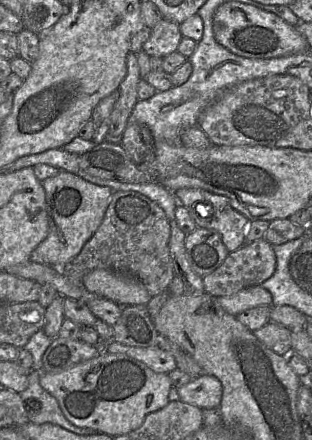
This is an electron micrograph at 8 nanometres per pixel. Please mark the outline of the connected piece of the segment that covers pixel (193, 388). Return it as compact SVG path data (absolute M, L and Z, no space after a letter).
M203 373L178 388L181 401L196 405L201 409L219 408L222 392L223 387L220 380Z

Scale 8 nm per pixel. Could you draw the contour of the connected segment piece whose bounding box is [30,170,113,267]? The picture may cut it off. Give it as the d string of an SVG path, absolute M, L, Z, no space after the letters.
M59 170L56 175L46 178L41 183L45 191L49 232L46 238L34 249L30 260L53 267L62 267L80 253L83 246L101 225L110 204L113 190L107 186L88 182L79 175L65 170Z

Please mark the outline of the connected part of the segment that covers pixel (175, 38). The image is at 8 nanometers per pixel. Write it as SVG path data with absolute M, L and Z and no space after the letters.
M162 18L153 28L142 50L150 57L164 57L177 50L182 38L179 24Z

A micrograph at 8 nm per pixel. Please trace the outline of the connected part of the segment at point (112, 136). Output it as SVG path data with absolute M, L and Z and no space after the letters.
M129 52L126 57L127 72L121 81L116 100L108 120L106 140L112 143L121 143L124 129L129 121L131 112L138 101L137 85L140 77L136 54Z

